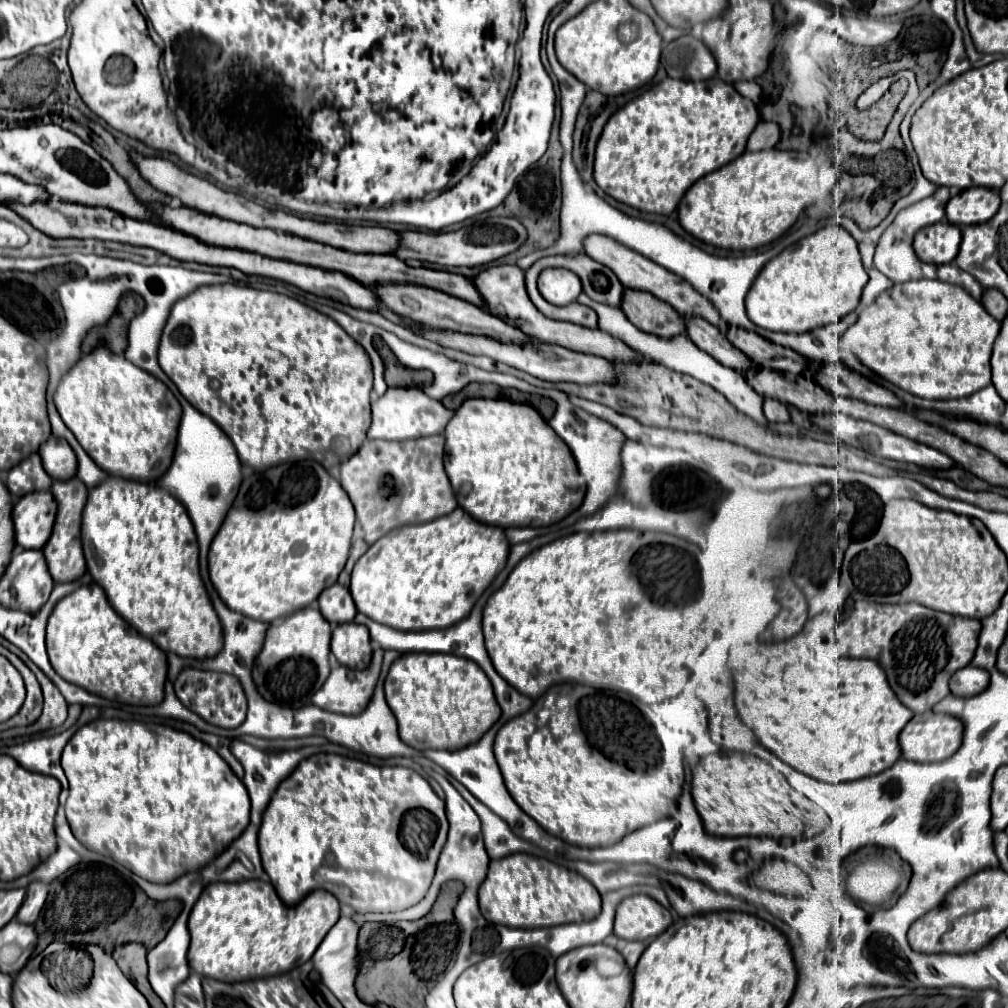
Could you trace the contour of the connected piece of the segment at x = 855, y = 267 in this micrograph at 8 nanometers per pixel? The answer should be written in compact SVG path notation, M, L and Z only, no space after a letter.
M827 225L787 247L761 269L745 299L747 315L757 327L769 331L805 333L851 313L859 305L867 279L853 237L841 225Z

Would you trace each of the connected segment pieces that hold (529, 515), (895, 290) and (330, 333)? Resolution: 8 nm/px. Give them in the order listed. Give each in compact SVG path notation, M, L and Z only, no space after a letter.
M505 399L463 401L445 427L445 471L459 507L465 509L475 521L497 527L553 525L575 511L585 497L585 485L577 473L577 465L569 453L569 447L527 403L511 403Z
M919 279L893 285L845 331L845 343L871 371L923 399L959 399L991 383L991 347L999 321L959 285Z
M205 285L189 293L187 297L179 299L171 315L165 323L161 343L159 343L159 365L165 371L165 375L177 385L179 393L201 413L211 417L233 441L239 459L243 465L251 465L253 469L269 469L269 465L279 465L281 461L301 461L301 459L313 459L319 461L325 467L339 465L347 461L363 443L365 433L369 429L369 393L373 387L373 371L371 371L371 361L365 349L357 345L331 317L287 297L281 293L271 293L271 291L257 291L247 285Z

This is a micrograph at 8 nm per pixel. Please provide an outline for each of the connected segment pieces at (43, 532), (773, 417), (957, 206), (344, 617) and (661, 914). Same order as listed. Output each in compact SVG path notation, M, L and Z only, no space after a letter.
M27 493L13 507L15 541L25 549L41 549L53 527L53 497L45 493Z
M765 399L763 403L763 413L767 417L769 423L787 423L789 421L789 411L787 411L787 405L777 401L777 399Z
M969 187L947 203L947 221L953 225L977 225L989 221L1001 207L997 191L987 187Z
M339 583L327 587L319 595L319 611L333 627L339 623L349 623L357 615L357 609L355 609L349 589Z
M631 895L619 903L615 915L615 935L621 939L653 939L673 923L671 911L647 895Z

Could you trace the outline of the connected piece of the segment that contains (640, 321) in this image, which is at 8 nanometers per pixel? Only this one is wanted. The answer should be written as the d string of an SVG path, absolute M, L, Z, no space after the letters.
M625 289L625 301L621 309L629 321L645 333L673 339L677 335L685 335L687 331L683 317L669 303L659 301L649 293Z

